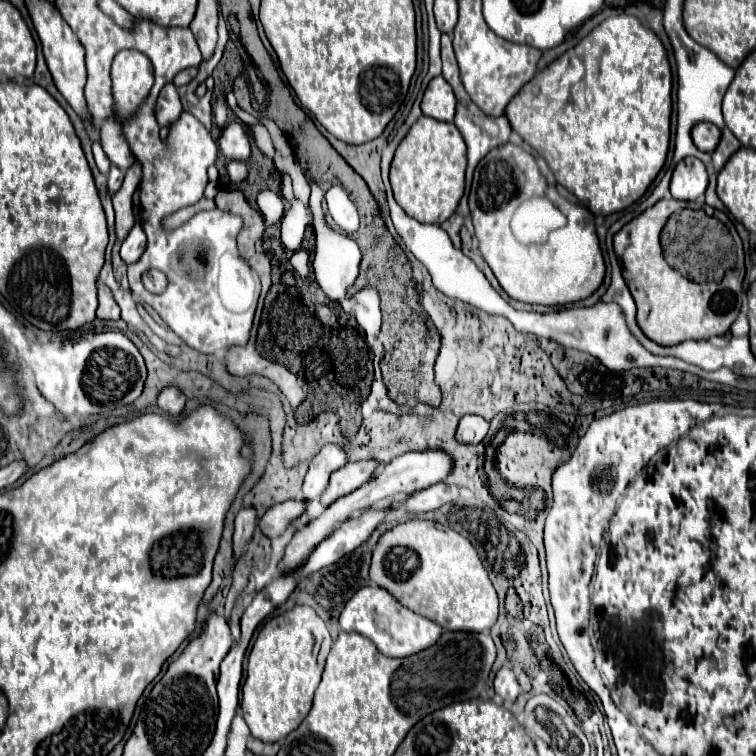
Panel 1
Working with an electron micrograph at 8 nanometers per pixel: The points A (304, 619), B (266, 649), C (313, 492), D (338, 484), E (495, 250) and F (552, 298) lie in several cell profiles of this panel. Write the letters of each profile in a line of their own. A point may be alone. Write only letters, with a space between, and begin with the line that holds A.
A B
C
D
E F

